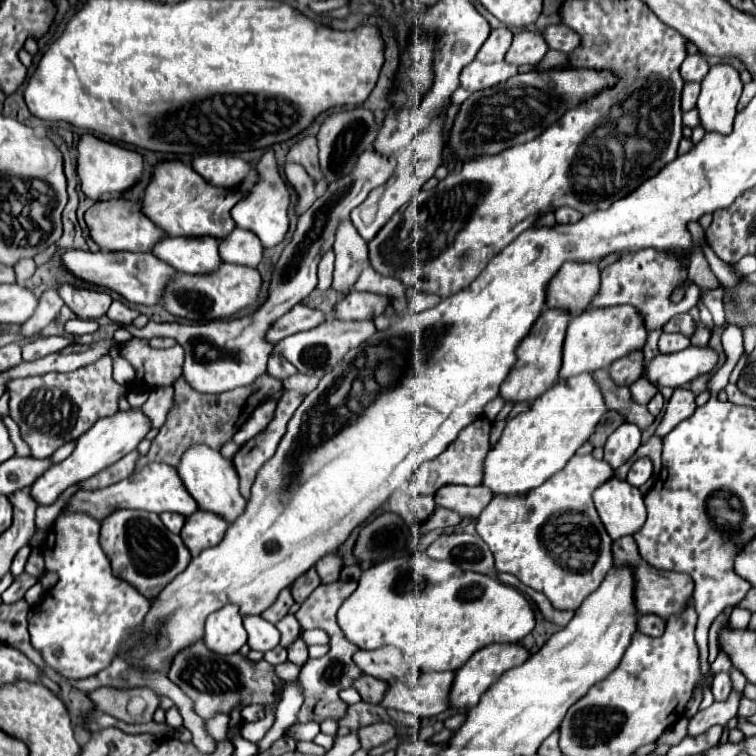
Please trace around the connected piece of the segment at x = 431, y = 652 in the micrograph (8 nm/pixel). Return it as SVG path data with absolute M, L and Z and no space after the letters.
M416 552L408 562L386 560L364 570L354 594L340 606L338 624L346 638L362 650L394 646L404 654L404 660L422 672L458 670L476 650L488 644L520 642L534 628L534 612L528 600L514 588L498 582L492 576L458 570L452 562L438 562L424 552Z

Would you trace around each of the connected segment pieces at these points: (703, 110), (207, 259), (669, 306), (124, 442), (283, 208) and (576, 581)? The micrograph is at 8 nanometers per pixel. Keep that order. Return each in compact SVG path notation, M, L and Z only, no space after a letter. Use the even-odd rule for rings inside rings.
M710 66L708 74L702 80L702 90L698 96L700 124L706 128L706 132L714 130L720 134L730 134L740 92L742 80L740 72L734 66Z
M162 238L154 256L162 258L182 274L210 274L218 270L222 258L216 238Z
M638 250L638 254L622 254L612 266L602 270L602 290L598 292L598 298L594 298L592 306L618 306L618 304L630 304L634 306L644 322L648 324L648 330L660 330L672 316L688 312L694 304L700 300L700 288L690 282L686 296L680 304L670 302L670 292L674 286L688 280L688 256L684 250Z
M128 410L128 412L118 412L114 416L102 418L98 420L86 434L82 434L76 440L76 448L72 450L72 454L62 460L60 464L50 466L32 486L30 486L30 496L38 502L38 504L52 504L60 492L64 492L68 486L86 480L94 474L98 474L100 470L104 470L106 466L112 466L114 462L118 462L122 456L126 456L128 452L136 450L136 446L140 444L140 440L146 436L146 432L150 430L150 422L148 418L138 412L138 410Z
M268 148L264 152L264 156L258 162L258 172L260 172L260 180L258 184L250 190L250 194L244 198L244 202L238 202L232 210L232 218L236 222L238 228L250 230L254 232L264 248L274 248L276 244L280 244L290 228L290 218L288 218L288 206L290 206L290 190L286 186L286 182L282 180L282 176L278 174L278 166L276 166L276 158L274 152Z
M574 456L558 474L550 476L542 486L538 486L538 490L530 490L526 498L492 498L476 518L476 532L492 550L496 570L510 572L526 586L542 592L554 608L576 610L582 604L582 598L598 588L606 576L606 570L614 566L612 538L604 530L592 500L592 492L612 476L614 468L604 460L596 460L592 456Z

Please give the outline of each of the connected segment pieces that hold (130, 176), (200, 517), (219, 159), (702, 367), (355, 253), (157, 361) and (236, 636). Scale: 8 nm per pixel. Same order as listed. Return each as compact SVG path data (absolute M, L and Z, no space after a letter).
M84 134L78 142L78 176L82 192L92 200L114 200L130 190L144 174L144 160L138 152L120 148L112 142L102 142L92 134Z
M196 510L192 516L186 518L186 524L180 532L186 548L192 552L192 556L198 556L204 548L216 546L226 530L228 530L228 522L212 512L204 512L204 510Z
M200 154L192 160L192 168L214 186L234 188L246 178L250 164L238 155Z
M688 346L686 350L674 354L658 354L650 362L644 364L644 378L654 386L670 386L678 388L702 374L708 374L716 366L716 352L710 348Z
M340 220L338 224L334 254L336 254L336 270L332 288L350 292L362 272L362 262L368 258L368 246L360 238L358 230L350 220Z
M132 338L122 346L122 358L126 358L136 376L134 382L146 390L160 386L172 386L184 364L184 348L180 344L172 348L152 348L146 338Z
M226 604L206 618L204 642L216 654L234 654L248 640L242 626L242 614L236 604Z

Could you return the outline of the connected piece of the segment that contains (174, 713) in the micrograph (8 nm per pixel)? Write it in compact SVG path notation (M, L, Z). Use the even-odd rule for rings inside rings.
M175 706L165 712L165 718L165 723L174 730L183 726L183 719Z

